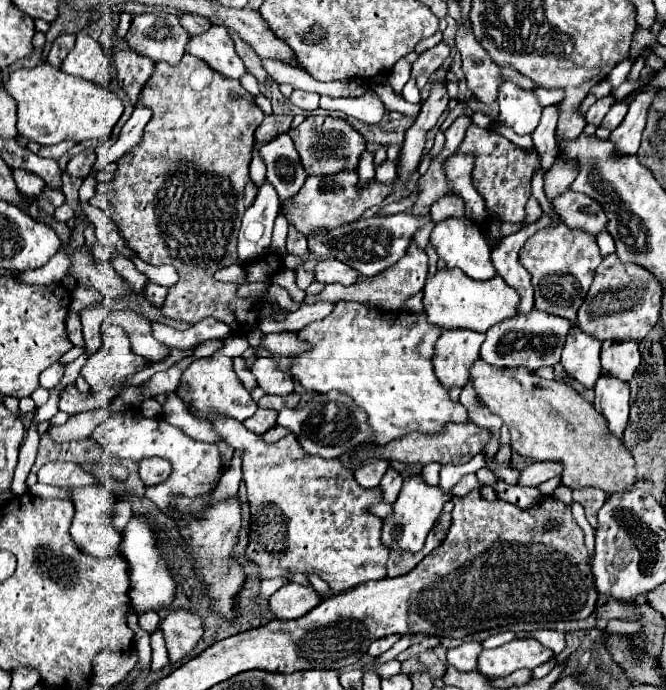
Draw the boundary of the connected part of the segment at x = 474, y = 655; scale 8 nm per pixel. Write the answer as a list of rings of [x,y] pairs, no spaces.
[[[478,641],[462,643],[448,651],[448,663],[460,671],[474,671],[480,651],[482,651],[482,645]]]

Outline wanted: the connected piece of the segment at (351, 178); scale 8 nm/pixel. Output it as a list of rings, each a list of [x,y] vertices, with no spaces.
[[[336,173],[332,177],[308,177],[304,187],[290,199],[280,203],[280,213],[288,219],[288,225],[292,225],[302,235],[312,235],[320,229],[336,229],[344,223],[356,221],[366,209],[380,205],[384,197],[390,193],[390,187],[378,185],[376,181],[370,183],[368,189],[358,191],[358,173]]]

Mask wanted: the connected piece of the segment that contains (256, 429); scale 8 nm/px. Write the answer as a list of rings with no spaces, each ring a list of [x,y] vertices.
[[[258,409],[250,419],[244,421],[244,427],[250,429],[252,433],[256,433],[256,435],[262,435],[262,433],[266,433],[276,423],[276,417],[278,417],[276,411]]]

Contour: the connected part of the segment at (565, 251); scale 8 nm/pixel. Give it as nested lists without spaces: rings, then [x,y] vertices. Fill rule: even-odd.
[[[564,223],[556,227],[542,229],[526,241],[520,251],[520,263],[532,275],[534,285],[534,303],[536,309],[566,317],[576,323],[576,313],[594,281],[594,271],[600,265],[602,255],[596,243],[596,237],[568,229]]]

